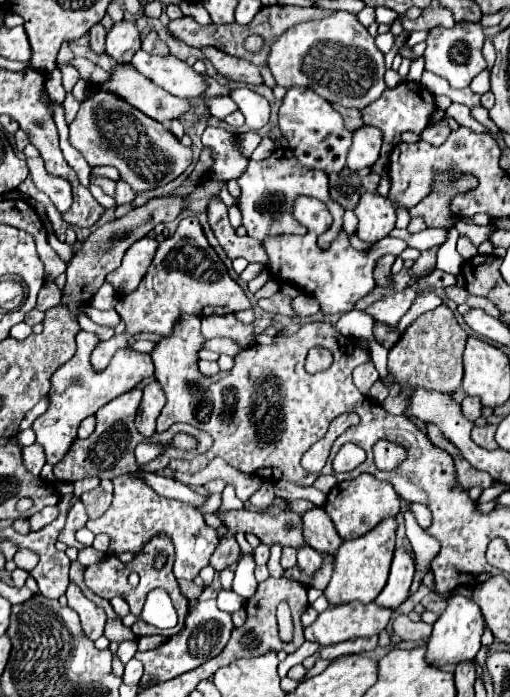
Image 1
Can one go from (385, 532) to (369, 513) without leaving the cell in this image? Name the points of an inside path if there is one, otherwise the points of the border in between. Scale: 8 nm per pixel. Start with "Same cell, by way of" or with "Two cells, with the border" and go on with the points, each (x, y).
Two cells, with the border (344, 541), (360, 538), (363, 534), (373, 530), (386, 517), (395, 517)

